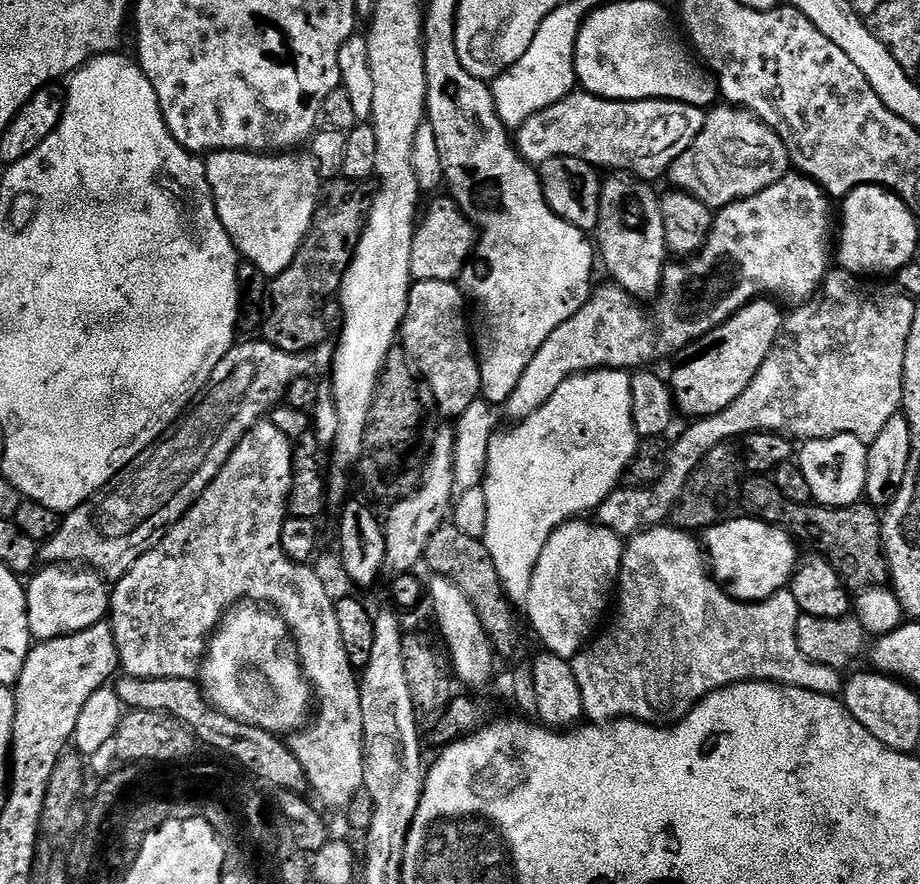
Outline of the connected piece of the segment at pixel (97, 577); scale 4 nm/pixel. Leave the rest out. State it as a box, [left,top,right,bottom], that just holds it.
[26,566,110,641]

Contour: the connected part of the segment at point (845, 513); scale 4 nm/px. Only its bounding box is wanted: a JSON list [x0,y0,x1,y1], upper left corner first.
[771,498,889,594]

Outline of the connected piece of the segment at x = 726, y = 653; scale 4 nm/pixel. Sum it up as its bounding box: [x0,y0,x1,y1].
[570,526,841,726]

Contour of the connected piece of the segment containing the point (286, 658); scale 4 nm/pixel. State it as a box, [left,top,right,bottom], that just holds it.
[202,602,314,734]

